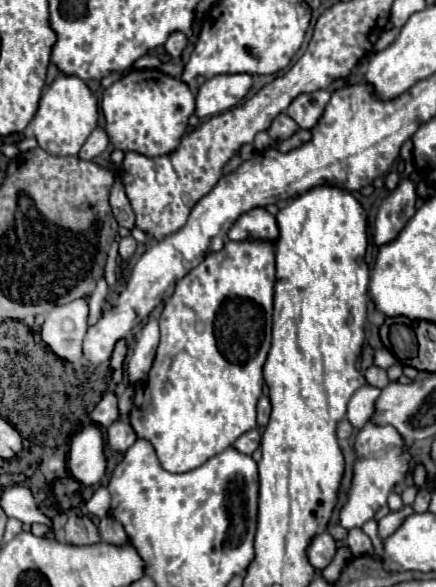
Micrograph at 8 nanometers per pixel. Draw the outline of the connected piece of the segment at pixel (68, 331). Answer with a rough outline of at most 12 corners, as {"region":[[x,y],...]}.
{"region":[[90,296],[46,314],[40,336],[62,360],[82,366]]}

